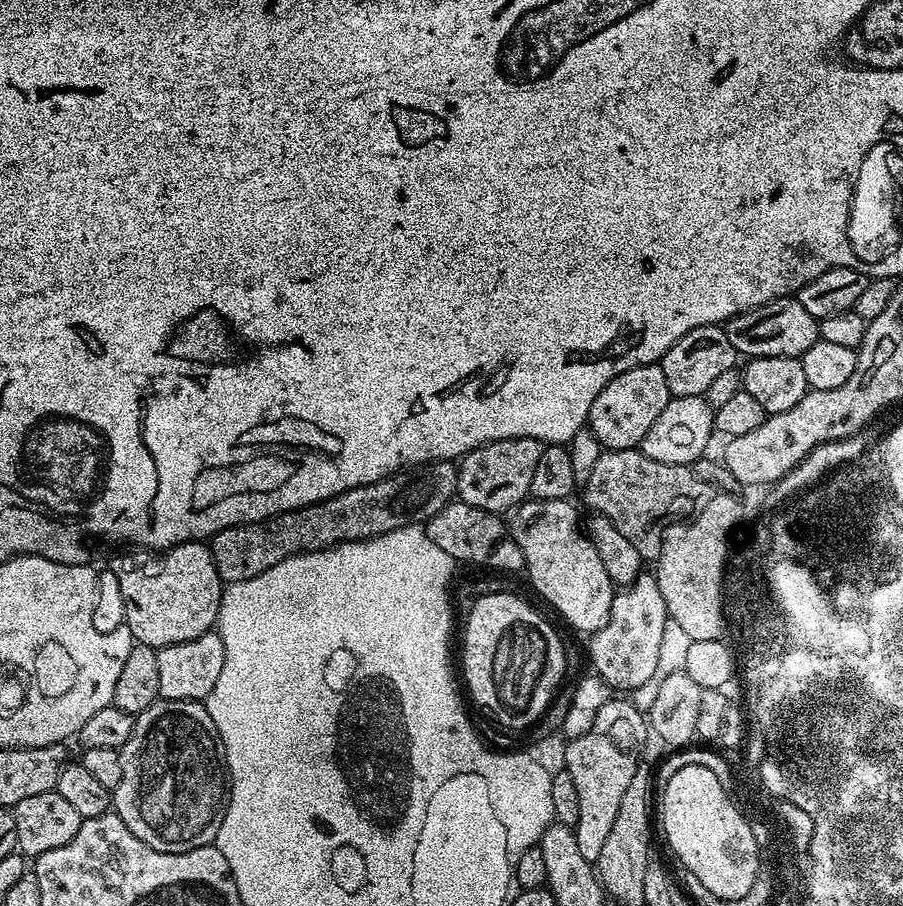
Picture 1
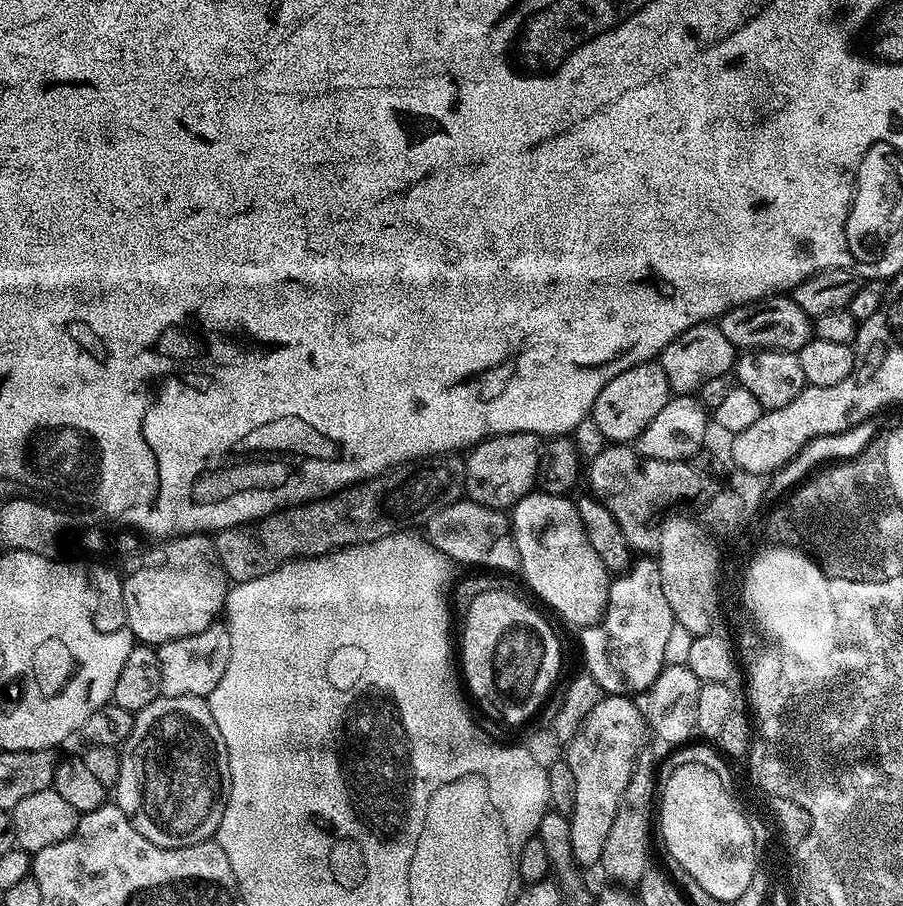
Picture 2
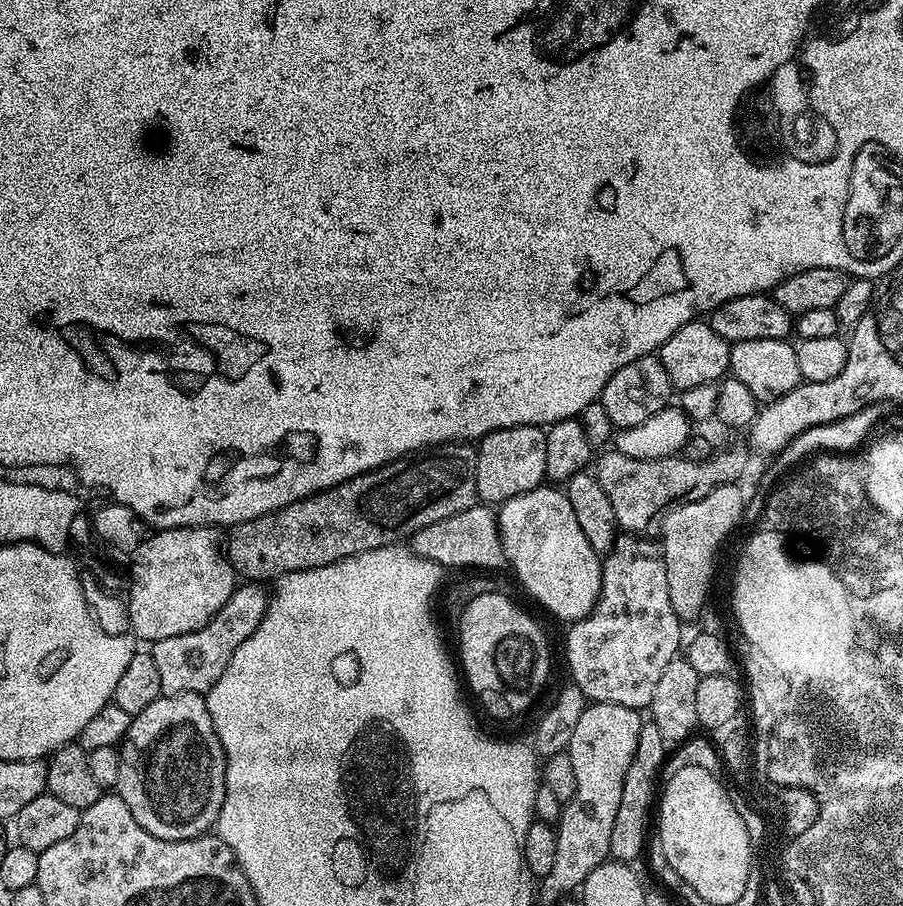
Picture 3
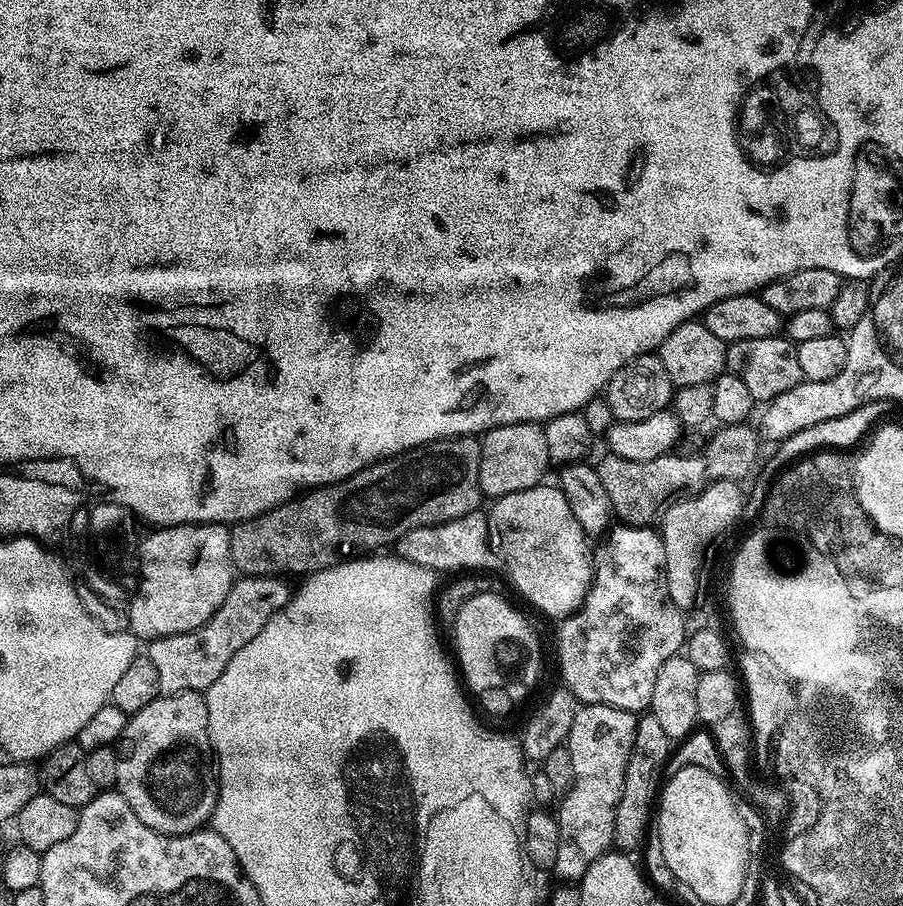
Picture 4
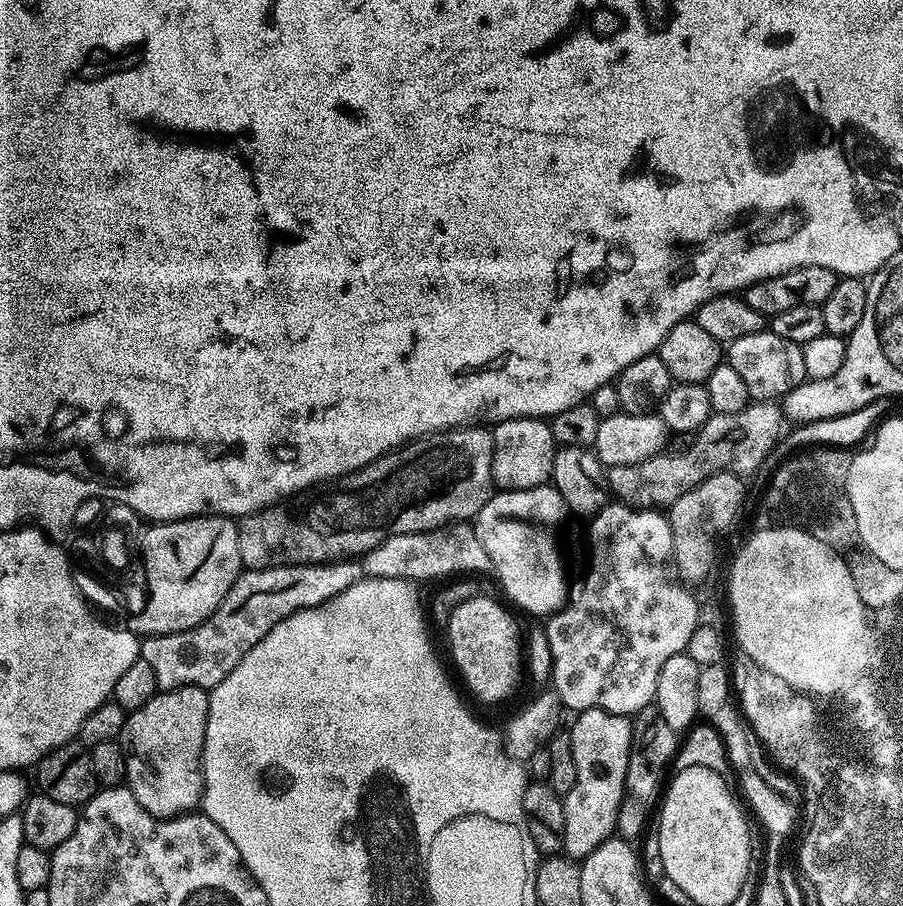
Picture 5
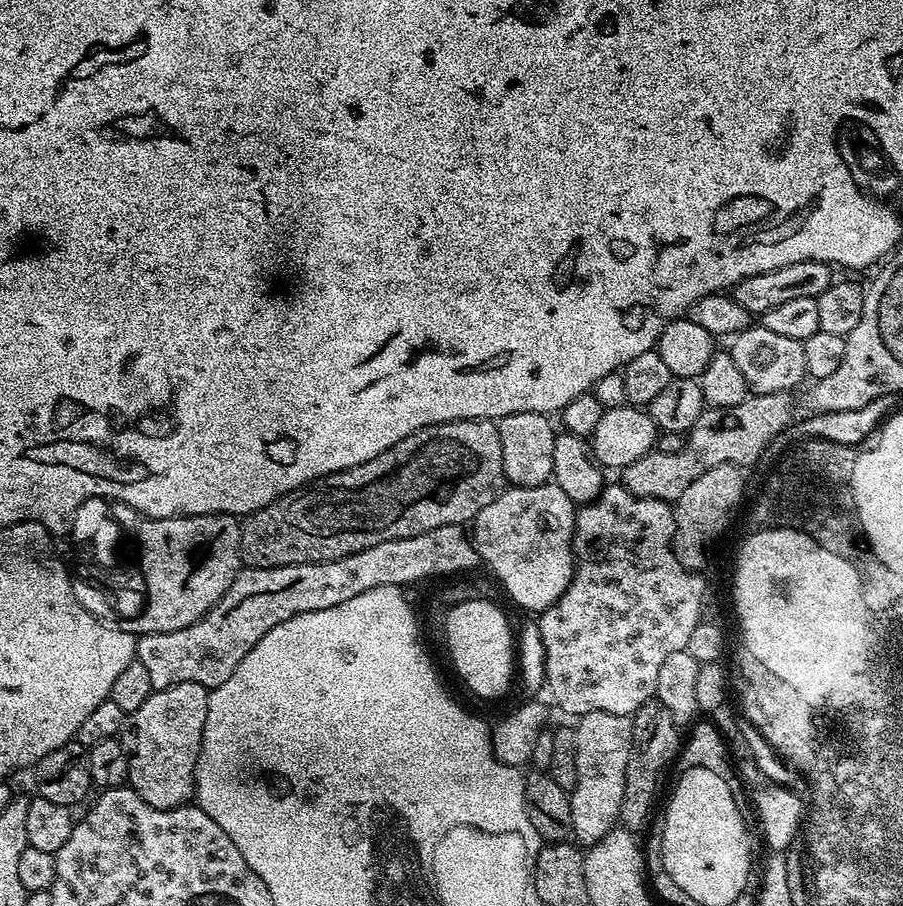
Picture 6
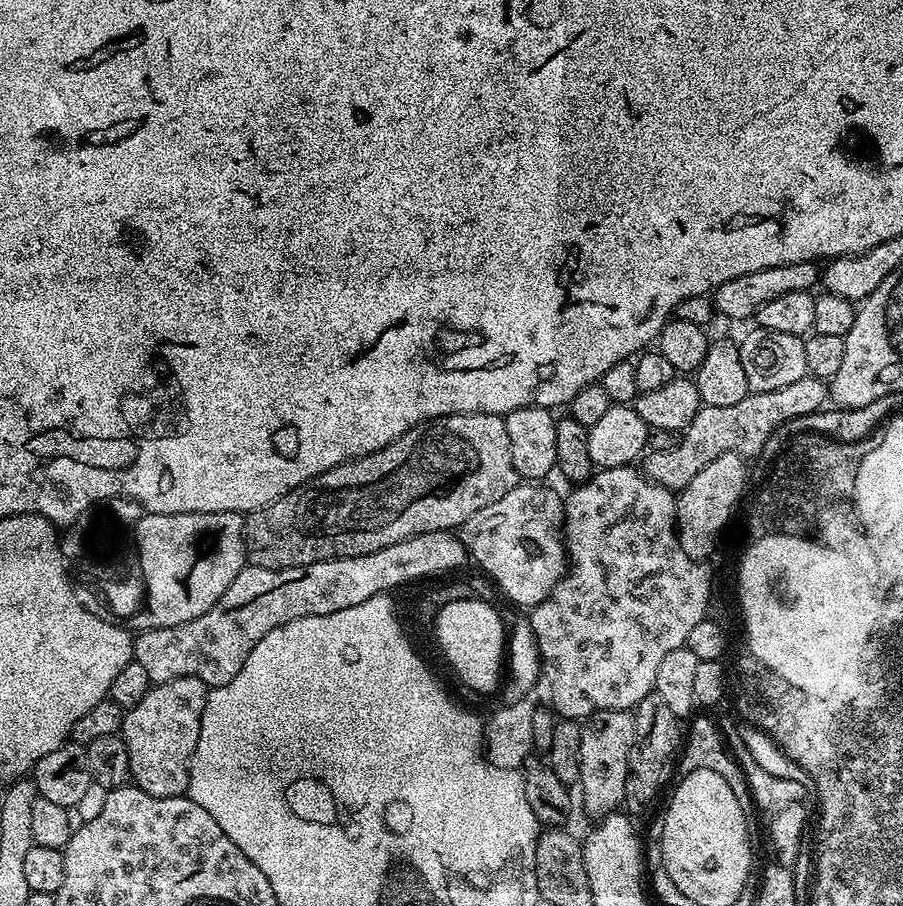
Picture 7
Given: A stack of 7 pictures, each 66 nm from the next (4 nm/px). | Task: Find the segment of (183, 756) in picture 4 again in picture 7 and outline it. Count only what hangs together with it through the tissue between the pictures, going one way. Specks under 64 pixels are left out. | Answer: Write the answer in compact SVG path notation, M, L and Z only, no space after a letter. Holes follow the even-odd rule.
M179 676L170 682L153 684L148 689L146 698L138 702L138 706L127 709L119 735L126 742L126 754L130 754L130 780L135 787L142 789L154 798L170 798L182 796L188 790L188 769L194 750L198 746L198 734L202 722L202 710L208 701L209 687L198 678Z

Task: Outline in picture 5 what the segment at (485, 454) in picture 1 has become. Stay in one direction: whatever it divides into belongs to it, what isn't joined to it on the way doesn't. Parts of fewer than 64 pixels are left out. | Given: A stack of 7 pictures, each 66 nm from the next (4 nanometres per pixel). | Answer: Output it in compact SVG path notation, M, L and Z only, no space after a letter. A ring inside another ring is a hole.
M531 416L503 420L491 429L492 483L505 492L543 488L552 479L557 443L547 419Z

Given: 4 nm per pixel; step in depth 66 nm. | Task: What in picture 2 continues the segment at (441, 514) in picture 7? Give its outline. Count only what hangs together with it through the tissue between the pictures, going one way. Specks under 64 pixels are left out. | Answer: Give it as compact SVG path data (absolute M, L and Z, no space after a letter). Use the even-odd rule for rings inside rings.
M460 454L425 456L423 460L414 460L407 464L397 464L395 468L389 468L387 472L383 472L380 476L376 476L372 480L361 480L359 484L352 484L348 488L343 488L341 492L336 492L333 496L323 496L321 500L311 500L309 504L296 504L293 508L284 508L281 512L264 516L260 520L253 520L251 524L239 524L238 526L224 528L222 531L215 533L214 536L216 553L222 562L224 573L228 576L232 584L250 582L254 578L262 578L262 574L270 574L274 570L278 570L282 565L289 564L291 560L313 560L319 556L329 556L332 552L342 548L353 548L359 544L378 542L378 538L389 536L395 532L407 529L409 526L416 526L412 524L420 524L420 526L427 525L428 519L434 514L438 514L438 510L442 510L447 504L458 503L465 495L466 466L464 465L464 461L465 457Z

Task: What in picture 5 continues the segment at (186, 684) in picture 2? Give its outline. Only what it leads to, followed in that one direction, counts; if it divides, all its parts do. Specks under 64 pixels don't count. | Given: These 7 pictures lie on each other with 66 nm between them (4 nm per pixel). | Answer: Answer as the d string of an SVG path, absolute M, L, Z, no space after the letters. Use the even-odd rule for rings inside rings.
M355 563L299 564L241 571L234 586L230 586L230 594L222 598L210 618L190 630L147 637L140 645L140 659L150 662L156 687L161 692L186 684L205 690L216 688L245 654L270 634L275 624L303 608L317 608L356 583L358 573L352 564Z

